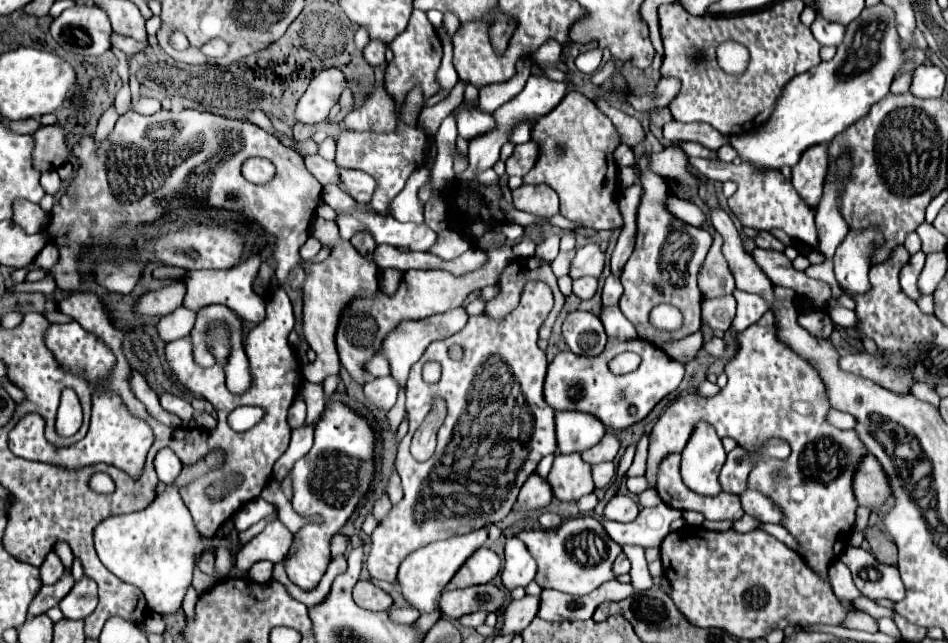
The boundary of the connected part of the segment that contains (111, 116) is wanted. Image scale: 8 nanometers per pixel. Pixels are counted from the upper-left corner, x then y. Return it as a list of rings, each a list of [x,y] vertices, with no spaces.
[[[110,107],[104,115],[102,115],[102,119],[99,119],[96,133],[95,133],[95,140],[97,144],[102,143],[106,137],[112,132],[114,128],[114,121],[116,121],[118,117],[116,117],[116,113],[114,113],[114,109]]]

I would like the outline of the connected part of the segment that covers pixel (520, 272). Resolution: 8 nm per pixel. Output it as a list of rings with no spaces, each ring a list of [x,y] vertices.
[[[542,257],[514,259],[498,277],[498,295],[486,303],[484,313],[492,319],[504,319],[520,301],[522,287],[528,281],[544,281],[552,289],[552,269],[550,263]]]

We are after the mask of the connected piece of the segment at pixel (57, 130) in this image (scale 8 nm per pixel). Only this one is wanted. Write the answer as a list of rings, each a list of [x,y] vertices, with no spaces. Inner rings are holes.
[[[60,125],[40,127],[34,135],[34,167],[38,171],[52,171],[70,163],[72,151],[66,145],[66,131]]]

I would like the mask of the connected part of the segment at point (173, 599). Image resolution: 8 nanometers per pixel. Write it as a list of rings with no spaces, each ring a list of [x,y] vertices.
[[[168,447],[160,449],[156,453],[154,467],[156,467],[158,479],[166,483],[168,491],[156,497],[142,511],[128,513],[128,515],[114,515],[114,517],[104,519],[94,531],[94,547],[102,565],[110,573],[114,573],[124,583],[138,587],[144,593],[148,607],[164,615],[164,613],[176,613],[180,609],[182,599],[192,581],[194,557],[198,553],[221,546],[238,549],[238,545],[232,545],[229,538],[202,537],[196,531],[192,515],[188,507],[184,507],[184,501],[178,489],[174,487],[174,479],[178,477],[182,463],[172,449]]]

